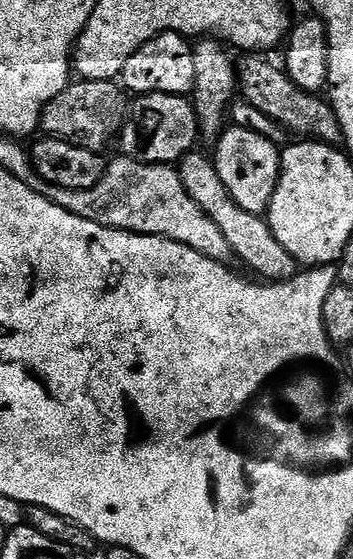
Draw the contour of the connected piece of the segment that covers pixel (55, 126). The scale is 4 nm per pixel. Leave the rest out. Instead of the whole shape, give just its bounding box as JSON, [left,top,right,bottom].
[41,79,129,152]

